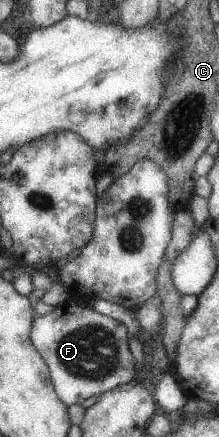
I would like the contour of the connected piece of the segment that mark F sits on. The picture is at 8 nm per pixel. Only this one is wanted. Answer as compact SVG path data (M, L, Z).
M71 300L55 306L49 313L35 315L30 329L31 343L48 367L55 393L66 408L79 405L91 395L98 396L136 377L133 357L127 347L128 339L127 330L121 322Z

